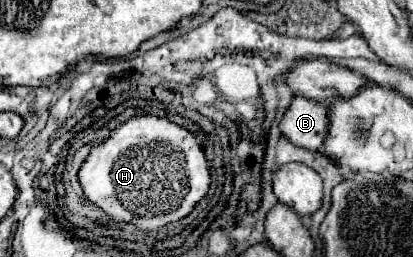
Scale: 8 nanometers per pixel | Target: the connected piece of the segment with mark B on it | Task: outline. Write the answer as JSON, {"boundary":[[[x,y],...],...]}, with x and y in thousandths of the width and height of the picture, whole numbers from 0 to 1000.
{"boundary":[[[714,374],[680,467],[685,529],[743,584],[772,584],[797,506],[797,436],[777,397]]]}

